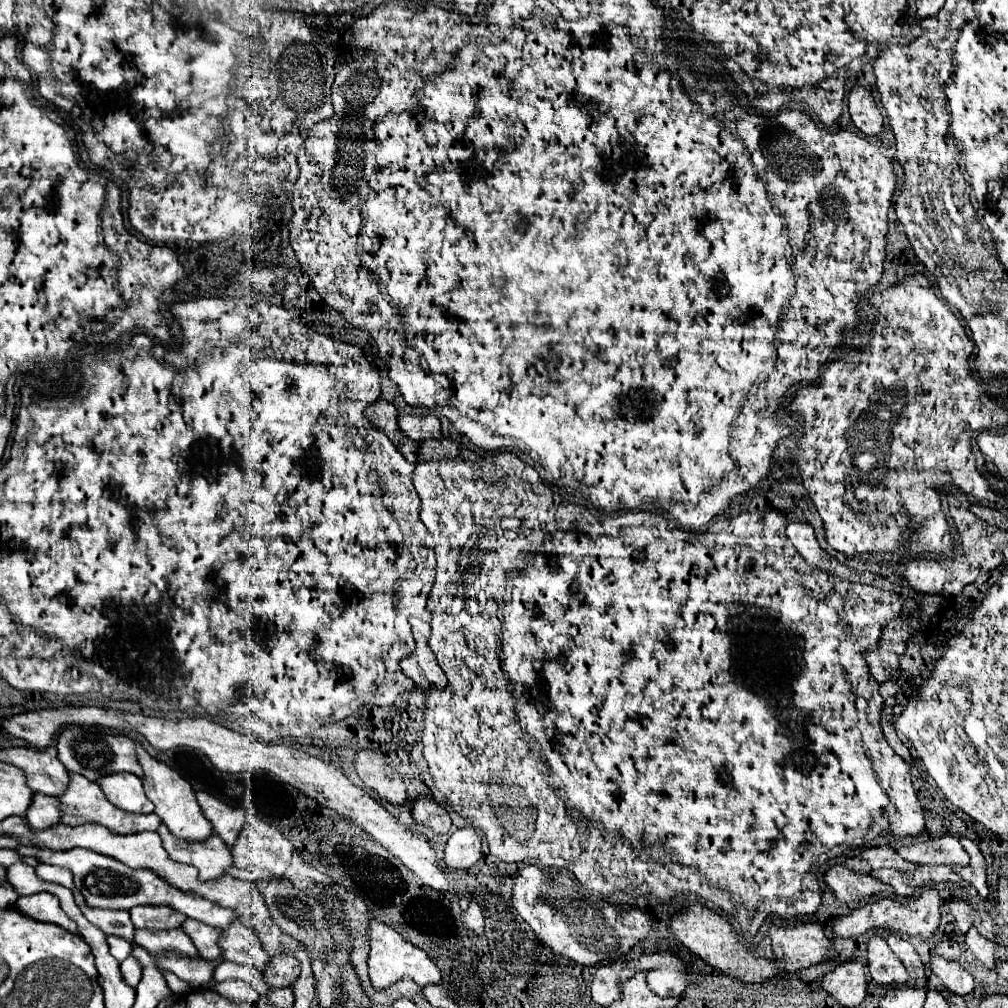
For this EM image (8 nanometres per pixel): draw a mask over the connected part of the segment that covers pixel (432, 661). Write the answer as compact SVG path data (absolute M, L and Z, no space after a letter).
M423 625L419 629L413 631L415 637L415 651L411 655L407 655L405 659L401 659L401 669L407 677L411 677L421 689L429 689L429 685L437 685L439 689L443 689L447 685L445 673L439 667L433 651L427 645L427 637L429 637L429 625Z

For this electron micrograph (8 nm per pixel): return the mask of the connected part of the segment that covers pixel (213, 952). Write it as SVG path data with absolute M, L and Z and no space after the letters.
M195 919L183 921L181 929L191 937L191 941L197 947L201 959L207 959L207 961L219 961L221 959L221 949L217 945L217 939L219 939L221 929L209 927L209 925L199 923Z

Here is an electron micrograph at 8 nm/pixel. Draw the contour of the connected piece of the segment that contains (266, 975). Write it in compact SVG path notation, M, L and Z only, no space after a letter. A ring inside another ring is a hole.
M275 955L267 969L263 971L263 979L267 981L267 985L271 985L271 989L279 989L279 987L289 987L299 975L299 961L291 955Z

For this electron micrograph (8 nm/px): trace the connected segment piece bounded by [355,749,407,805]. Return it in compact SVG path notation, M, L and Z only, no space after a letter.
M375 749L357 751L355 769L365 787L375 791L387 803L403 805L407 801L403 779L387 763L383 763L383 755L375 753Z

